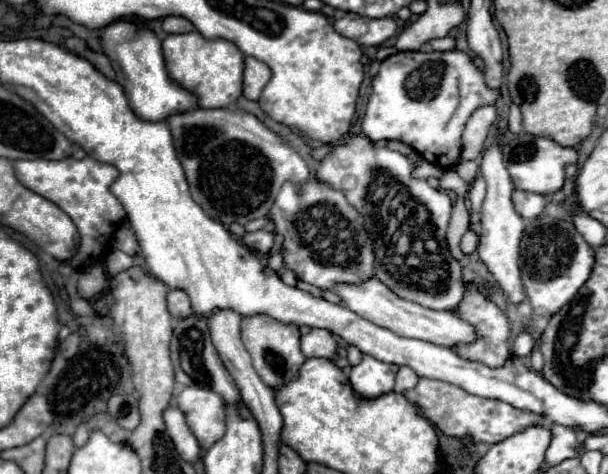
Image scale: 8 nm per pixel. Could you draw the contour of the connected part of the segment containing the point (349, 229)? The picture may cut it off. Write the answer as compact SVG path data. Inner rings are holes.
M308 180L302 186L286 182L270 212L274 232L284 236L284 264L304 282L330 288L338 282L364 282L372 278L374 252L364 232L364 218L354 210L342 192Z

